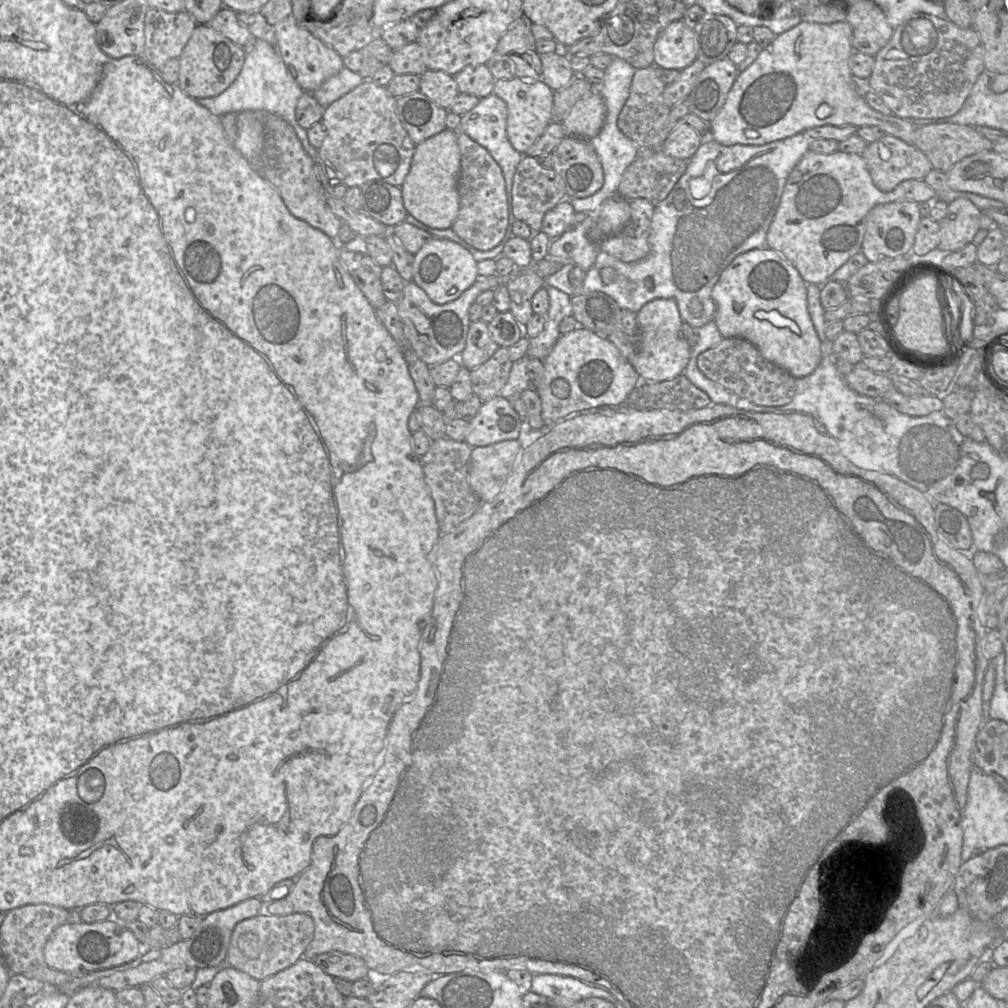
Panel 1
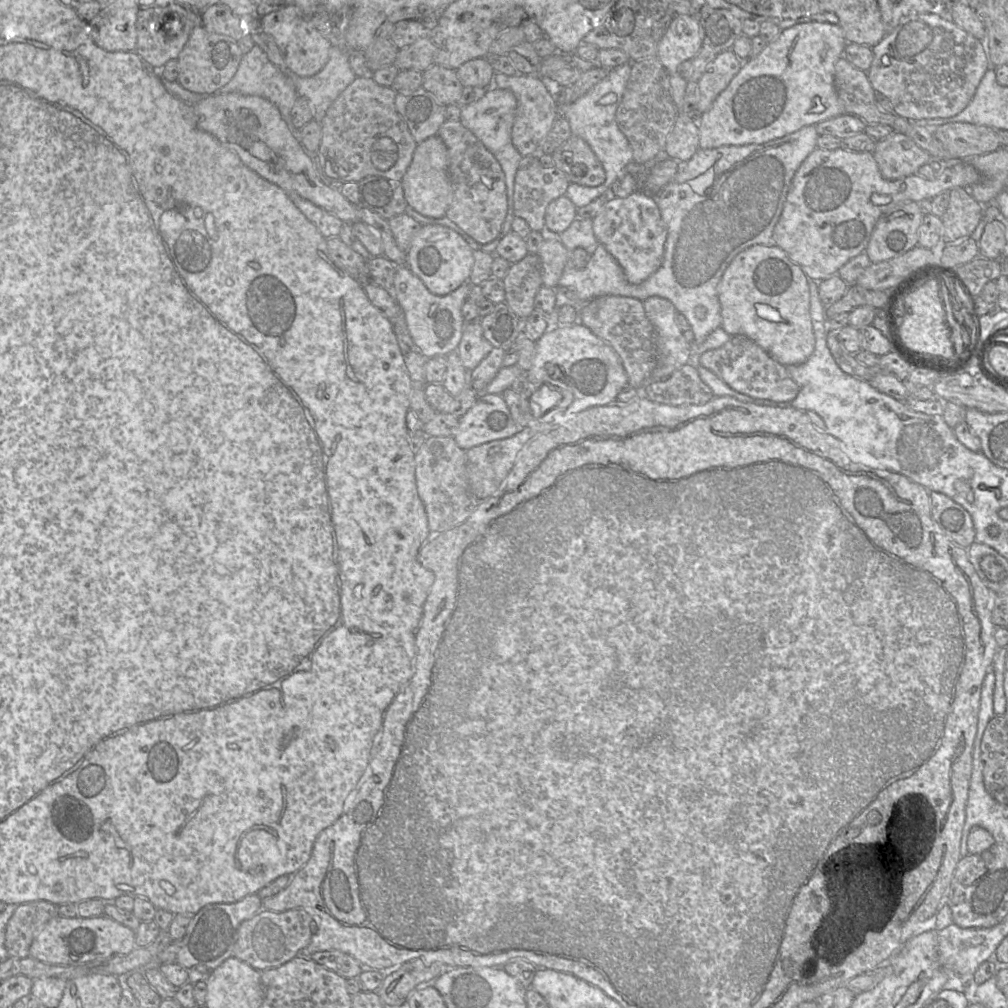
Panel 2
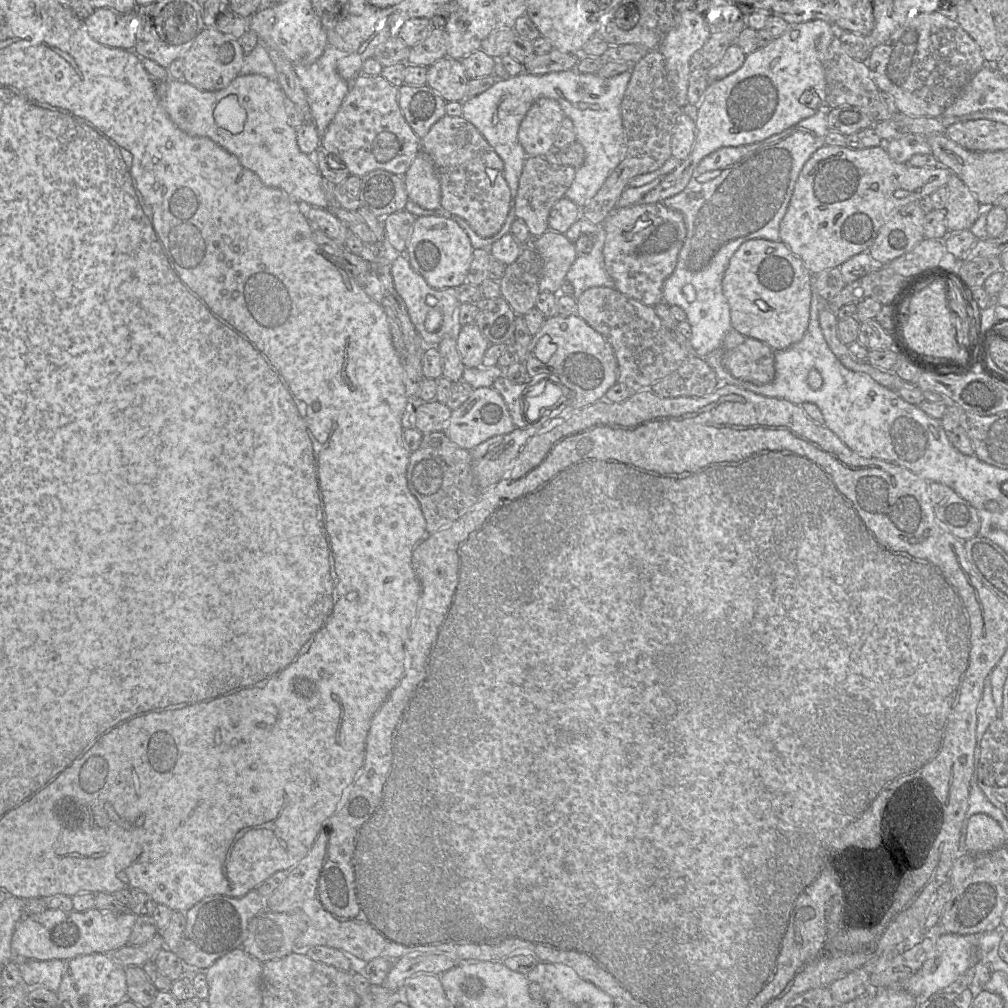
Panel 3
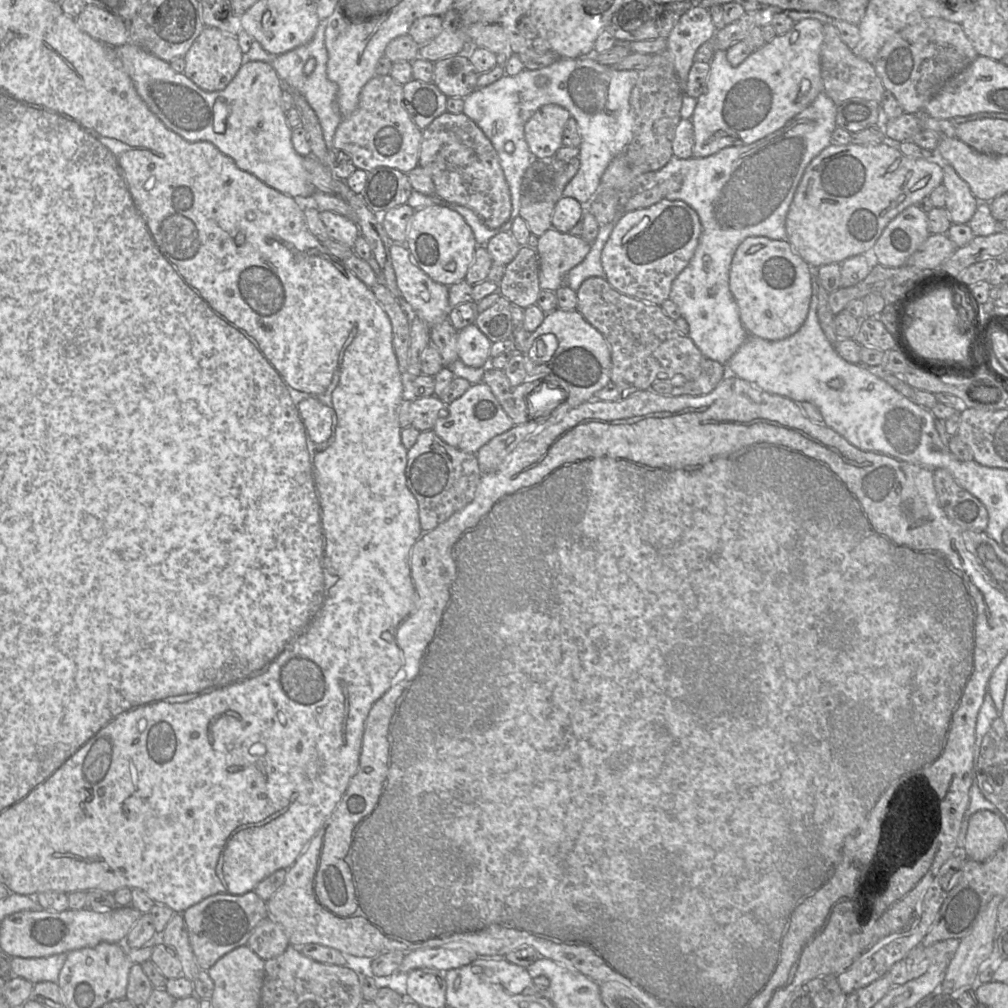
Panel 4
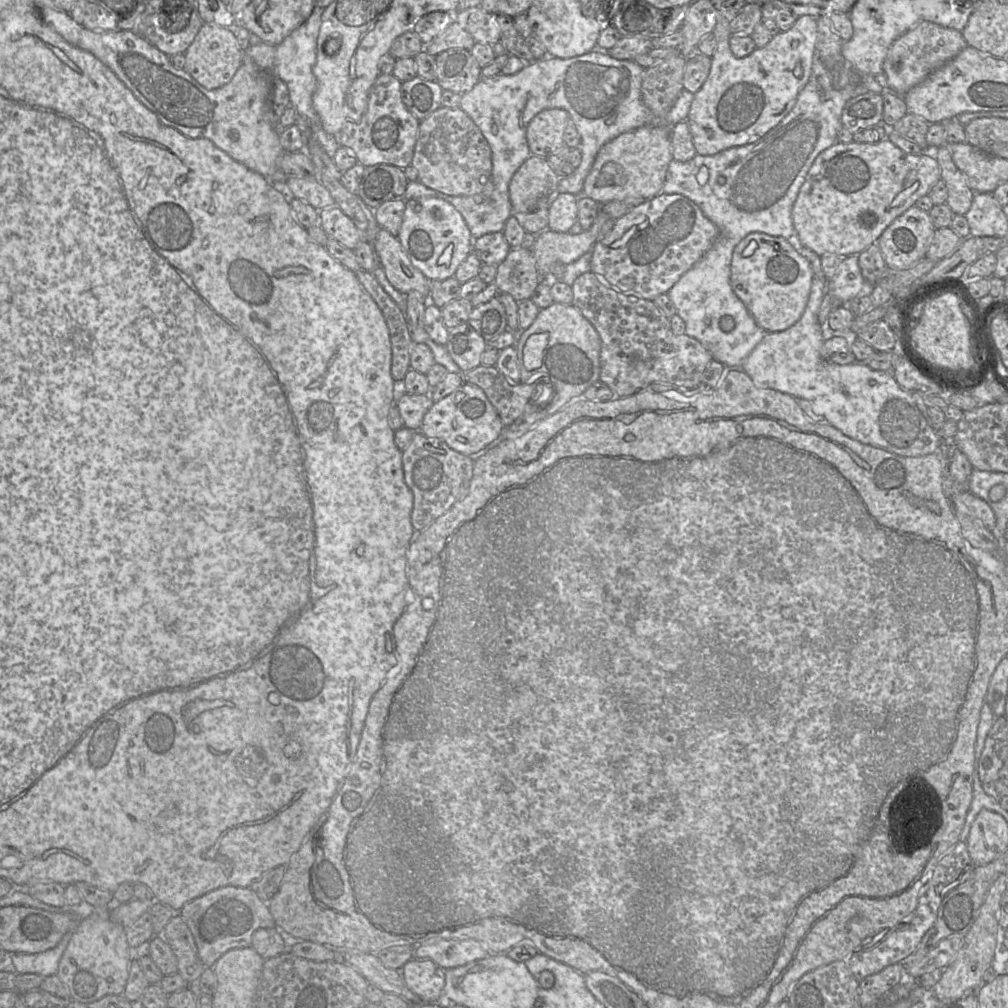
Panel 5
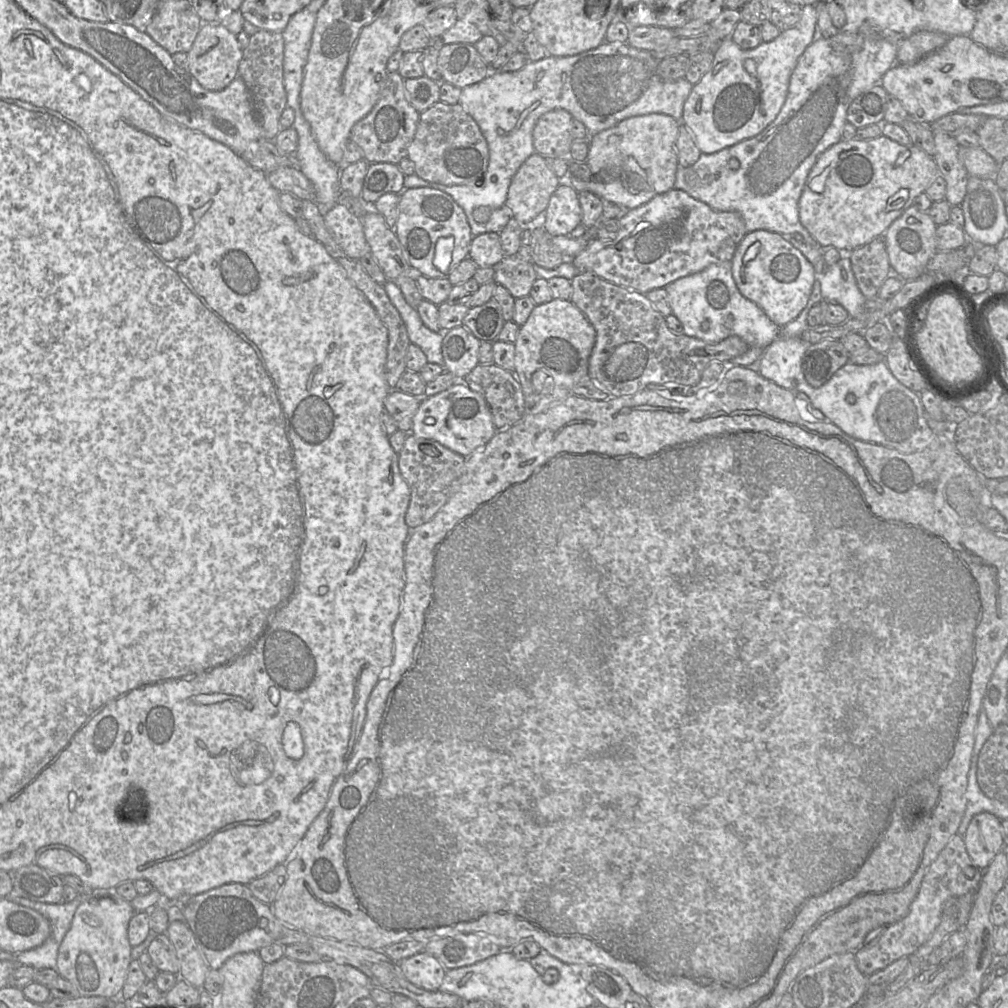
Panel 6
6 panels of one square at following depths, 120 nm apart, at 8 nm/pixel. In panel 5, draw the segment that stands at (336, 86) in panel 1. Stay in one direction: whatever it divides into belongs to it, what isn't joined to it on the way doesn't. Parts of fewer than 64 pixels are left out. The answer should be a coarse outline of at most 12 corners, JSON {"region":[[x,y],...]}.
{"region":[[324,8],[275,51],[297,125],[333,158],[340,144],[313,107],[317,39]]}

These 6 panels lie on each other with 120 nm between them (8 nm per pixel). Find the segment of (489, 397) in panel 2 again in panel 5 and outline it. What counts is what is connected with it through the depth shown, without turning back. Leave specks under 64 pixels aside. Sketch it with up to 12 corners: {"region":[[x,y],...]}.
{"region":[[463,383],[434,402],[420,431],[475,457],[504,425],[484,391]]}

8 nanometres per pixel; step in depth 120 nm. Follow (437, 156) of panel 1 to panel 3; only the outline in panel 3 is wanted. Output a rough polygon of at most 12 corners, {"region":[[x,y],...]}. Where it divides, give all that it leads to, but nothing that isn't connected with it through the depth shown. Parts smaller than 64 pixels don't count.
{"region":[[419,152],[403,177],[410,200],[441,207],[436,167]]}

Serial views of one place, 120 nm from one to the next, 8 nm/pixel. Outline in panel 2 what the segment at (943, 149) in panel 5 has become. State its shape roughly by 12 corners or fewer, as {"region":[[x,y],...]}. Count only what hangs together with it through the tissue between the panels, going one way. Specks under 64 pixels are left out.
{"region":[[953,188],[941,218],[942,244],[971,237],[984,205]]}

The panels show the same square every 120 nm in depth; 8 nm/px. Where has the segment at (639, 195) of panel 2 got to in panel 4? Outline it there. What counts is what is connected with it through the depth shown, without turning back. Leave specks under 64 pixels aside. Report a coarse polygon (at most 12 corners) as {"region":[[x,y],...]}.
{"region":[[664,198],[624,212],[604,278],[661,305],[693,257],[697,213]]}

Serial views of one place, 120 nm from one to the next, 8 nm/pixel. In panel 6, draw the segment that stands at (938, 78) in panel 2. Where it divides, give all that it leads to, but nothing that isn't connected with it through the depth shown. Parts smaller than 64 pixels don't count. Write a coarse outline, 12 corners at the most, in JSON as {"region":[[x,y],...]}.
{"region":[[917,31],[899,43],[896,64],[917,63],[950,37]]}

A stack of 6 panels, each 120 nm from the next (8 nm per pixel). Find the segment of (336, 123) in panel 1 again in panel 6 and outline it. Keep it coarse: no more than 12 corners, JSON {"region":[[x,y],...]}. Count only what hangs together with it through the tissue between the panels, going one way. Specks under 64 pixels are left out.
{"region":[[388,72],[350,140],[370,164],[408,156],[420,113]]}

